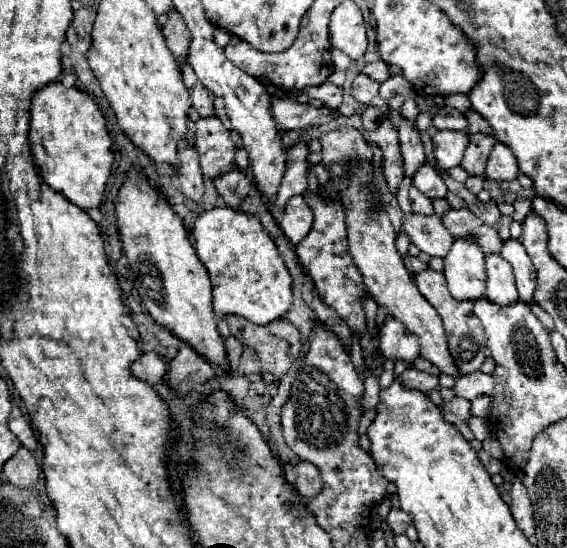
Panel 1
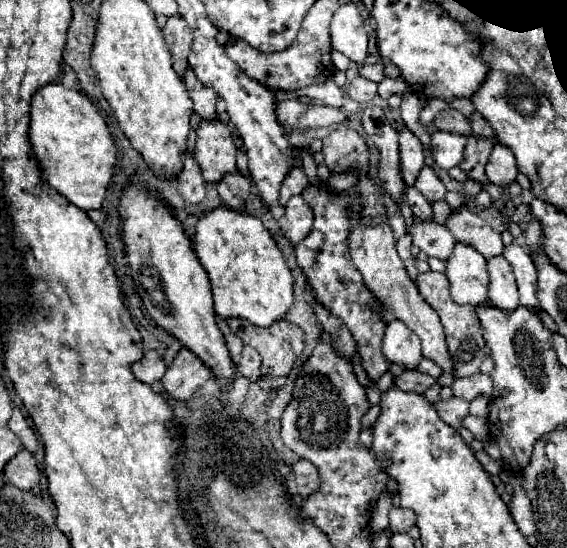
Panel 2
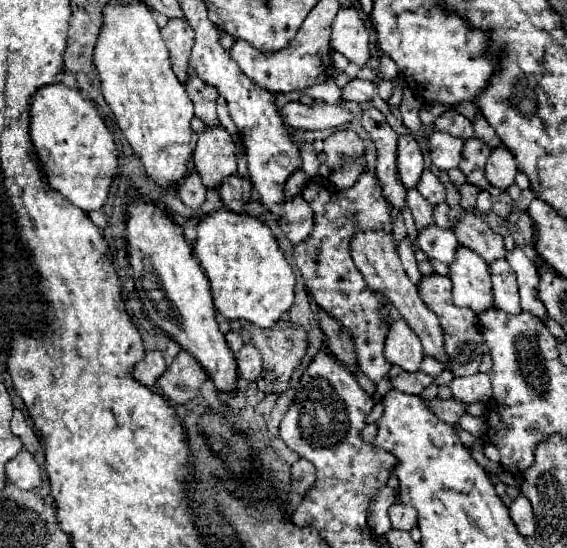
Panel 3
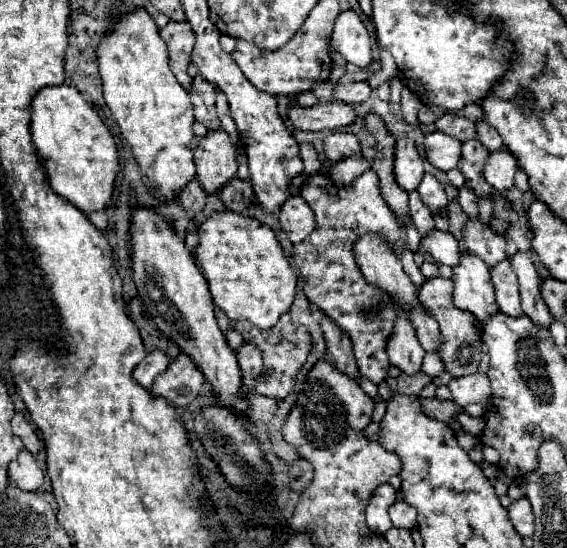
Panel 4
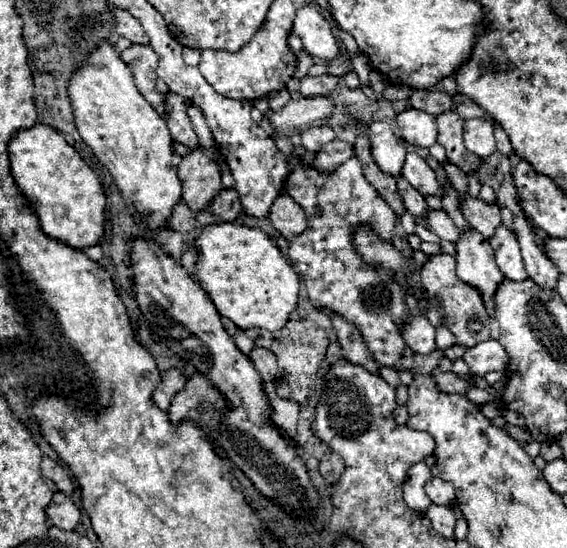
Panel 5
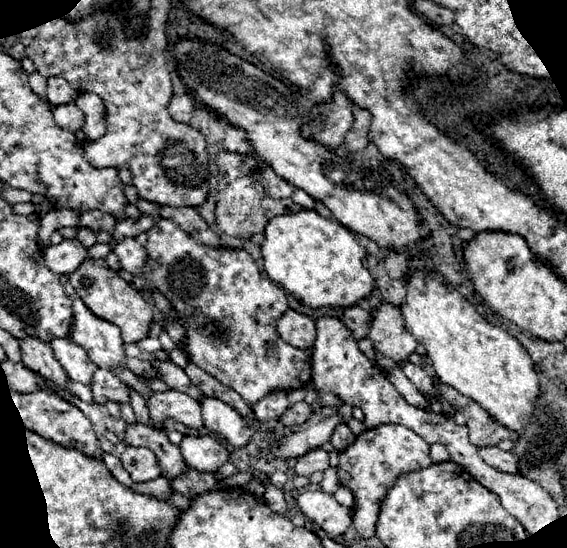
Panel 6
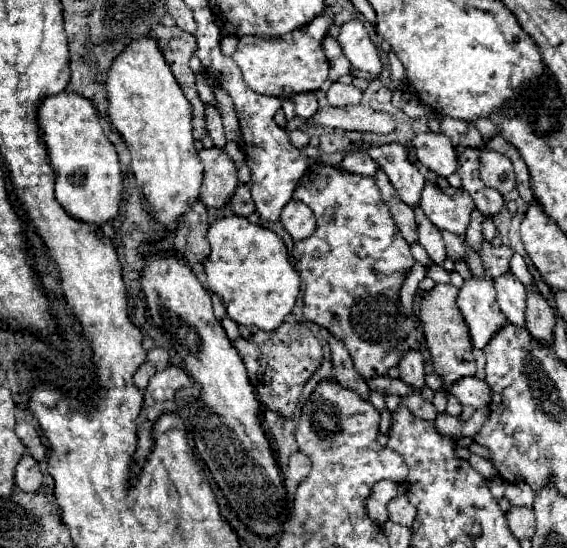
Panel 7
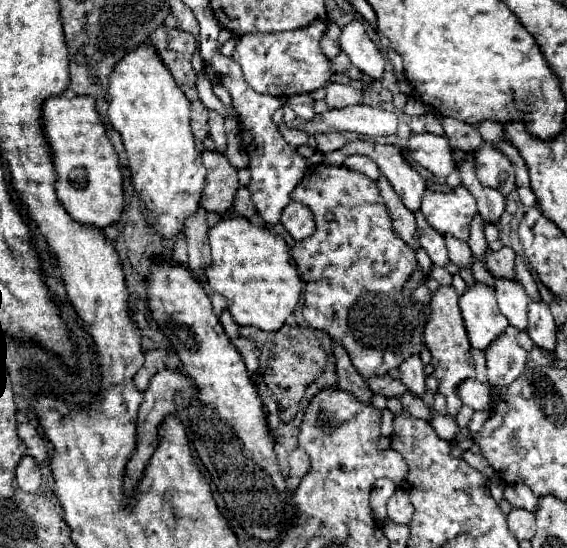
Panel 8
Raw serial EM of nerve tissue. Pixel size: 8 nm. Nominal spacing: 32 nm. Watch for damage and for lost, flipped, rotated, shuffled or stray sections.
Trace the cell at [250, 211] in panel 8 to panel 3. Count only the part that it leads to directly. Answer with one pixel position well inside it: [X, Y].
[237, 192]

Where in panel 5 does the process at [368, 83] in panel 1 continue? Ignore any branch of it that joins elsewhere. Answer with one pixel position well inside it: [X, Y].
[311, 87]

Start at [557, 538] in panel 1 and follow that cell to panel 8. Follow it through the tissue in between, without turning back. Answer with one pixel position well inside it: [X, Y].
[559, 547]

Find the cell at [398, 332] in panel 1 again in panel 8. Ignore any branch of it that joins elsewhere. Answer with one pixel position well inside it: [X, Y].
[411, 372]

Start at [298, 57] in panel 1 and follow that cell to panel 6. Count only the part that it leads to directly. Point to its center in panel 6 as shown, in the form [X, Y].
[369, 465]

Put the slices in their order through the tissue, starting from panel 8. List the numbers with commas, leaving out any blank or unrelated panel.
8, 7, 6, 5, 4, 3, 2, 1

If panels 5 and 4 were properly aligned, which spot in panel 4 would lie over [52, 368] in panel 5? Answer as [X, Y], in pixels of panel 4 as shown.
[40, 329]

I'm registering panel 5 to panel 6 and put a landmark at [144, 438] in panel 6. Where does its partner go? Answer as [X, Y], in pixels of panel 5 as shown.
[467, 161]

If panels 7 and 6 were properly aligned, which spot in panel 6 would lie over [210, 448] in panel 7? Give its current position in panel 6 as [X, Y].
[268, 86]

